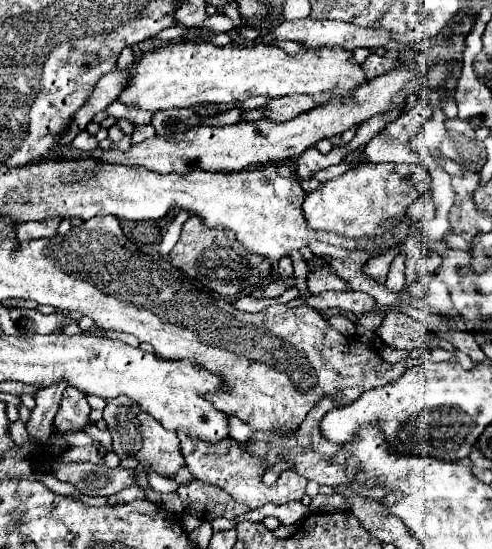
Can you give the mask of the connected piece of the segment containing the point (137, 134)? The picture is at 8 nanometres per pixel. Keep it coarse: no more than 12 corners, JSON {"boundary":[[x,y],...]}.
{"boundary":[[137,125],[131,143],[155,137],[153,125]]}

